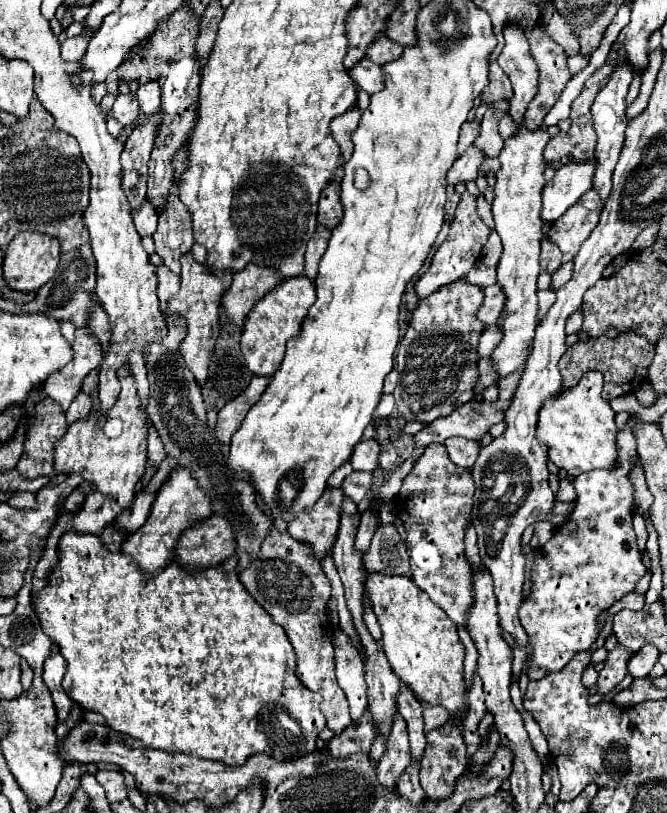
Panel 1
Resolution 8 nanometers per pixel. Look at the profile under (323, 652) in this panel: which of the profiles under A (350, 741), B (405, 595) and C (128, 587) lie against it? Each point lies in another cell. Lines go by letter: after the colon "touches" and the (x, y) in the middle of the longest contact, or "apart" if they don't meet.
A: touches (344, 729)
B: apart
C: touches (290, 644)

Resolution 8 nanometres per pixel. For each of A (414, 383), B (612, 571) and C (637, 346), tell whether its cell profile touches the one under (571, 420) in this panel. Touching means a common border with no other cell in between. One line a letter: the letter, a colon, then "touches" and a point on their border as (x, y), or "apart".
A: apart
B: touches (603, 468)
C: touches (582, 377)

